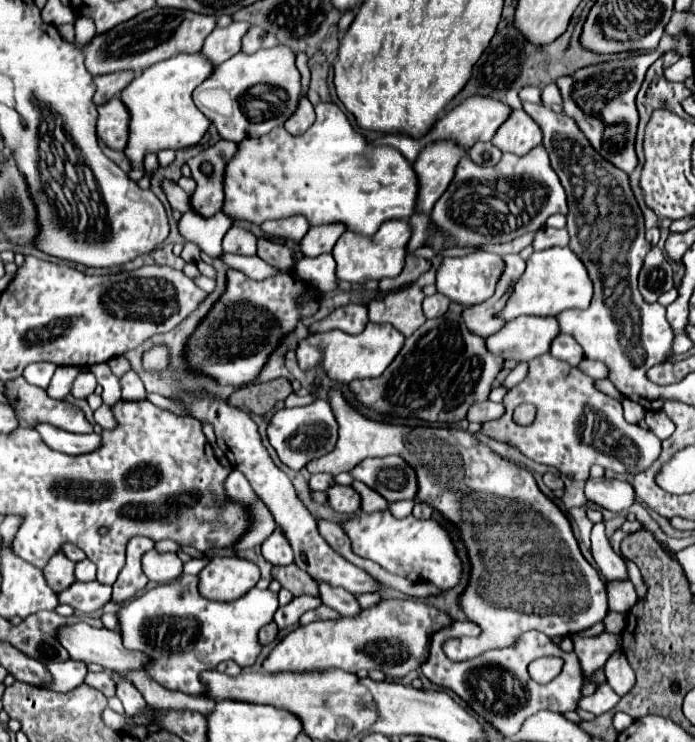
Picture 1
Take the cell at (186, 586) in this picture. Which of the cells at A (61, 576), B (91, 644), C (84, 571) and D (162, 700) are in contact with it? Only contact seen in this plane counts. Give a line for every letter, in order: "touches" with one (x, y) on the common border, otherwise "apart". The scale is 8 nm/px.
A: apart
B: touches (131, 649)
C: apart
D: touches (169, 688)

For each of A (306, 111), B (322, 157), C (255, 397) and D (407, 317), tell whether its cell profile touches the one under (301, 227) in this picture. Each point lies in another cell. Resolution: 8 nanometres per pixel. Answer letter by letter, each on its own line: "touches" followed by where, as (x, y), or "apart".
A: apart
B: touches (290, 215)
C: apart
D: apart

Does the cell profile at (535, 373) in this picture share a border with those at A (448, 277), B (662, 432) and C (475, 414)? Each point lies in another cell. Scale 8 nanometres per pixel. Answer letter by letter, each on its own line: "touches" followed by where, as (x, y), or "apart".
A: apart
B: touches (655, 434)
C: touches (498, 417)

